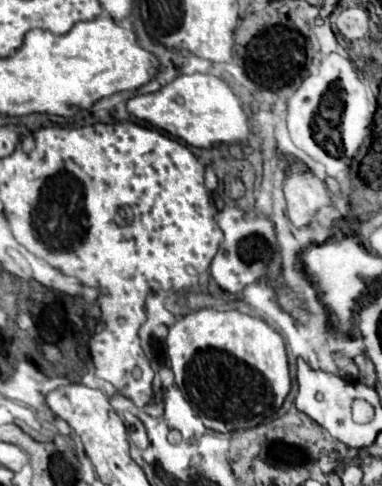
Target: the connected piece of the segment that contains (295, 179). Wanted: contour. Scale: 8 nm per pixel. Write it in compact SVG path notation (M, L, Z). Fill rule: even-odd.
M300 160L290 162L284 172L284 196L288 204L288 216L296 228L310 226L314 216L324 206L334 206L326 184L314 178Z

